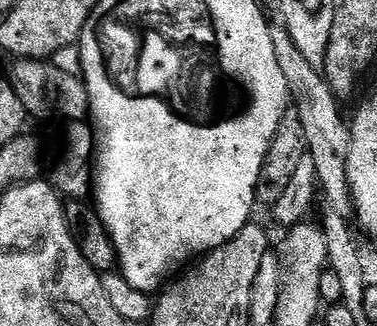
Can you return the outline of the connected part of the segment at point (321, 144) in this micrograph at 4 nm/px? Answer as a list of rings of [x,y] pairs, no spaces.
[[[282,26],[272,27],[273,50],[277,50],[277,62],[291,91],[290,103],[293,111],[301,118],[301,126],[305,130],[307,154],[313,158],[313,166],[317,166],[319,188],[330,205],[328,207],[344,217],[350,217],[353,212],[351,199],[351,183],[349,182],[349,150],[351,149],[351,125],[339,113],[340,97],[333,94],[327,84],[327,78],[320,69],[313,67],[301,55],[301,50],[293,46],[293,38]]]

